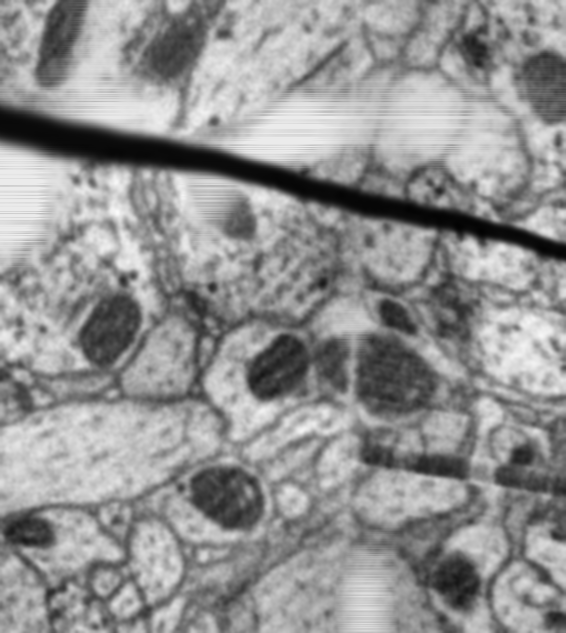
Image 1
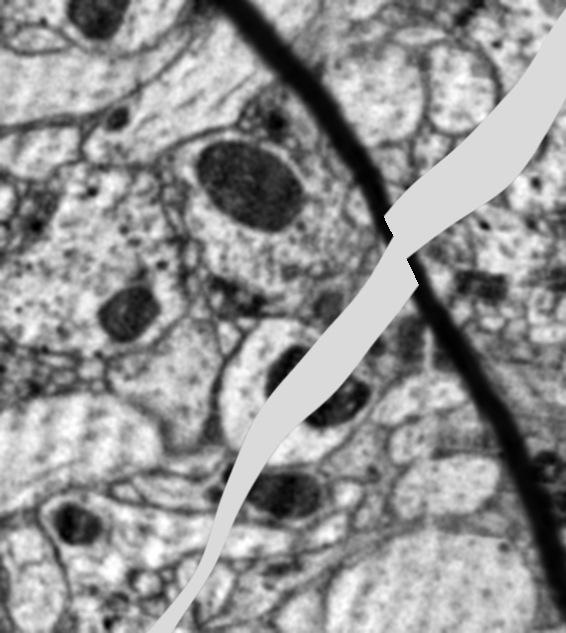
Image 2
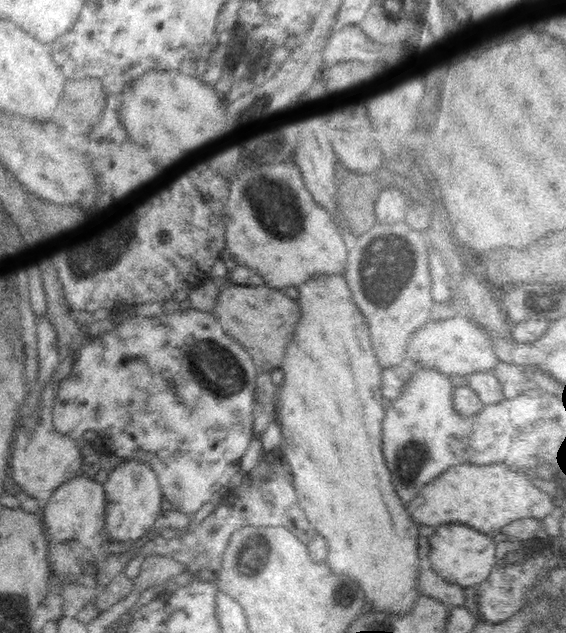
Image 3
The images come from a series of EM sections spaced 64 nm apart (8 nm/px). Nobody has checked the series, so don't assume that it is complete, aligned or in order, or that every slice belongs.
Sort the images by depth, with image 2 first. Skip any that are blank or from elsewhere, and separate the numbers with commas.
2, 3, 1

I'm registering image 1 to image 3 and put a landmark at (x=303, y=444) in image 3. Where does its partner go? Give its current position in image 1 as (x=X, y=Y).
(x=39, y=432)

